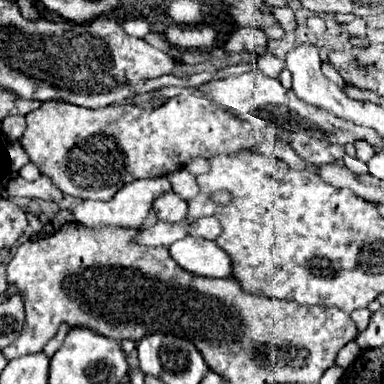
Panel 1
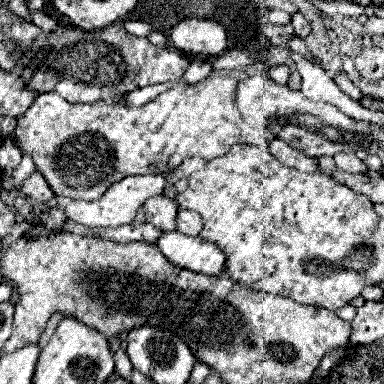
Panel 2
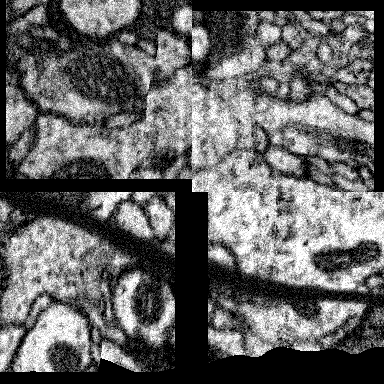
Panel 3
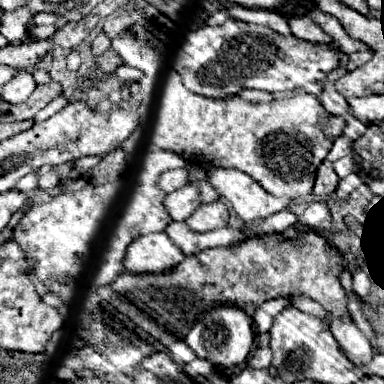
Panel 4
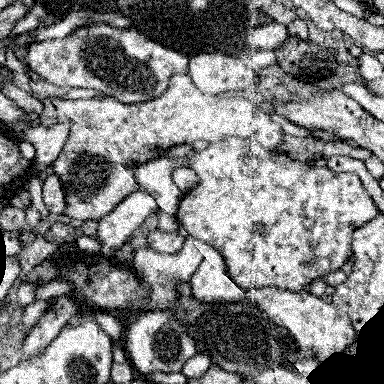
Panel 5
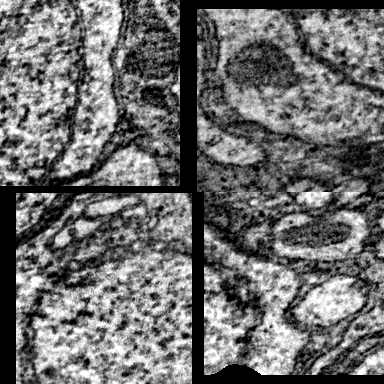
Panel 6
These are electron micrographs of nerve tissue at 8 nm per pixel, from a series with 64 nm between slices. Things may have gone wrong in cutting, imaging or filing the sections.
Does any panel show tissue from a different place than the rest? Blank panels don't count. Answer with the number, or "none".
6

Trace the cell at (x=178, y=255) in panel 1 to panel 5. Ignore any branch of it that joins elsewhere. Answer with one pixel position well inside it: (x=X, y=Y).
(x=214, y=283)

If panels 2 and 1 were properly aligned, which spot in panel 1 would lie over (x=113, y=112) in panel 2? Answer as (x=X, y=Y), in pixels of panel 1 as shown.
(x=123, y=115)

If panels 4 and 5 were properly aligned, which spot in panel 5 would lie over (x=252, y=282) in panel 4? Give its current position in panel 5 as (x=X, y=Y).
(x=128, y=299)

